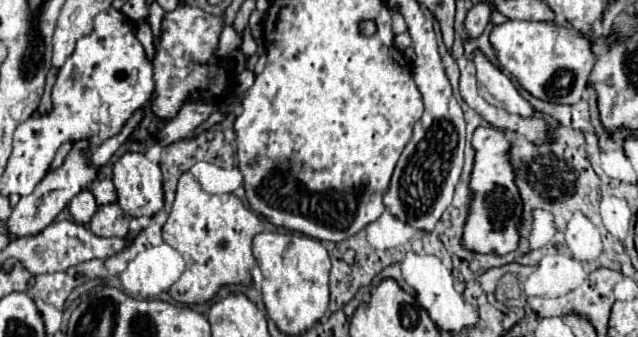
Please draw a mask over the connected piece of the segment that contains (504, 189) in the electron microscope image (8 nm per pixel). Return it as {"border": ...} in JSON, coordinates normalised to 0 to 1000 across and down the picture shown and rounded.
{"border":[[[748,380],[741,398],[745,439],[745,493],[738,516],[738,617],[735,647],[729,659],[726,730],[741,748],[776,748],[795,754],[810,736],[813,694],[810,671],[817,659],[817,582],[810,576],[810,552],[804,540],[804,504],[798,493],[798,415],[779,380]]]}

